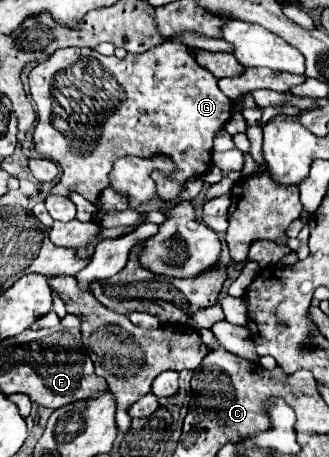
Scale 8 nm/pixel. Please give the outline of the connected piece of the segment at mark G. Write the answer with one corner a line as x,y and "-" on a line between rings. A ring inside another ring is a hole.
174,41
160,43
144,53
128,53
124,59
118,59
116,55
104,57
88,47
66,47
58,49
50,59
36,65
30,71
30,95
38,113
32,141
34,151
56,161
56,165
62,169
60,181
52,193
68,195
70,191
76,191
88,201
94,201
96,195
108,187
108,173
114,159
124,155
150,157
152,153
162,151
176,161
180,171
174,175
174,179
166,179
158,171
152,171
152,179
156,181
156,189
162,199
176,199
184,191
190,177
204,175
208,171
212,165
214,135
224,129
234,113
234,101
220,91
218,79
208,71
200,69
200,73
204,75
198,77
198,63
194,57
188,51
182,53
182,43
-
78,57
94,57
102,69
110,69
110,77
114,77
114,81
118,81
118,85
124,89
122,97
118,97
118,101
114,101
106,113
90,113
100,119
90,123
90,127
98,133
92,141
82,137
78,141
70,141
68,135
50,125
50,113
54,113
54,85
50,85
50,81
54,81
54,73
58,73
62,65
74,65

